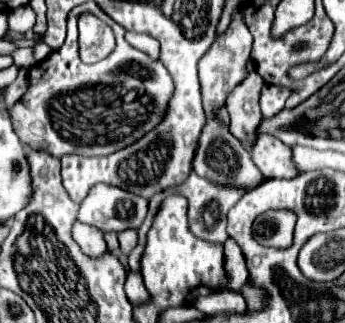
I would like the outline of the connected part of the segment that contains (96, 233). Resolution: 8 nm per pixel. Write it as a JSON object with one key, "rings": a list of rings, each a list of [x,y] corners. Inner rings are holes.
{"rings":[[[76,221],[74,227],[72,227],[72,237],[80,245],[80,249],[86,255],[90,255],[90,257],[102,255],[106,251],[106,241],[102,237],[102,231],[96,229],[96,227],[92,227],[92,225]]]}

